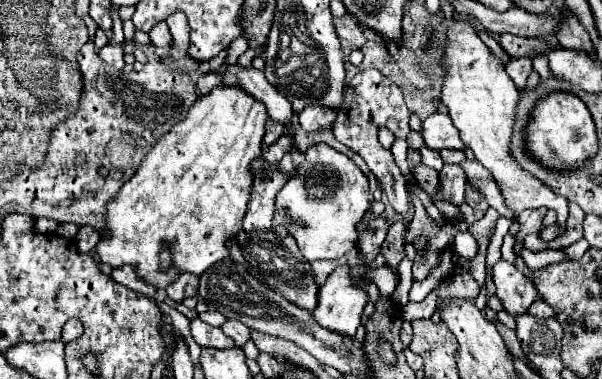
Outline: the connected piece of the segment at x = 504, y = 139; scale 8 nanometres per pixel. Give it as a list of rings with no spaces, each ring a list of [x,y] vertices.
[[[451,18],[447,22],[447,44],[439,62],[447,72],[441,88],[441,100],[449,108],[449,116],[461,132],[461,140],[465,142],[465,146],[473,150],[475,158],[497,180],[497,186],[505,196],[507,206],[515,214],[527,208],[553,208],[557,210],[557,222],[561,224],[561,230],[565,230],[569,202],[563,196],[551,192],[537,178],[521,170],[519,164],[507,152],[513,132],[513,116],[519,100],[519,90],[515,88],[513,80],[505,74],[503,62],[481,42],[473,22],[457,18]]]

